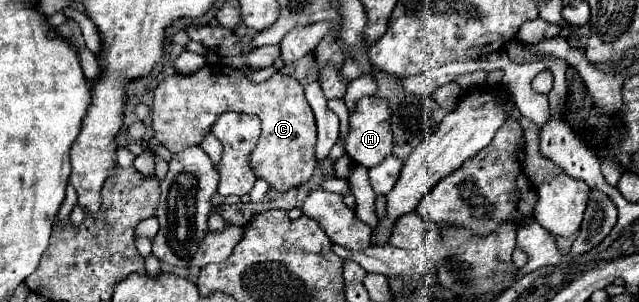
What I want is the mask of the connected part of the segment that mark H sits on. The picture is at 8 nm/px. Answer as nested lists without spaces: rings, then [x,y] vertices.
[[[365,96],[357,102],[355,114],[349,118],[345,148],[359,166],[369,170],[391,154],[393,136],[387,120],[389,106],[383,98]]]

